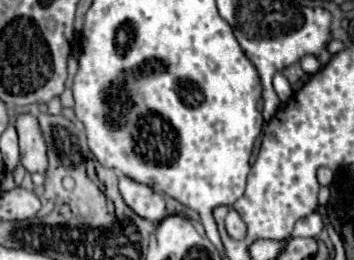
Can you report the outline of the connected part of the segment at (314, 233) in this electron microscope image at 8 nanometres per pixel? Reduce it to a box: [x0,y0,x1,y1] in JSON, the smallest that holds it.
[292,211,322,237]

